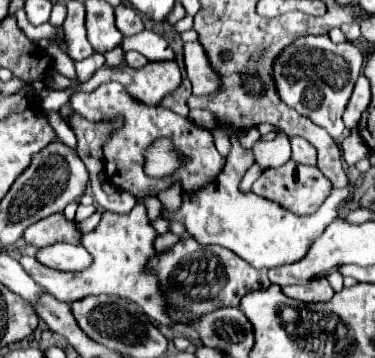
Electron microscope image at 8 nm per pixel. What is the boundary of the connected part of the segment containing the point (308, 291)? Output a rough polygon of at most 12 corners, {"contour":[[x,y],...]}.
{"contour":[[325,277],[307,285],[283,287],[291,299],[329,301],[333,289]]}

